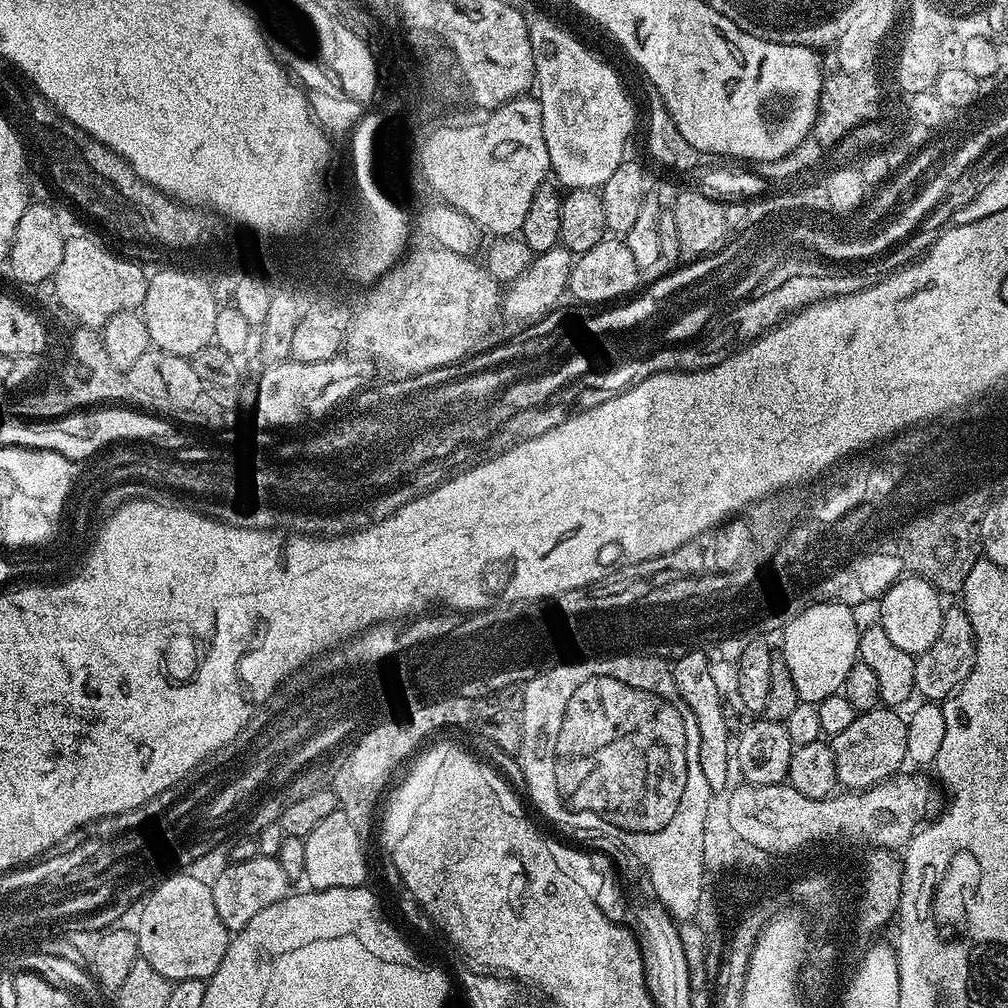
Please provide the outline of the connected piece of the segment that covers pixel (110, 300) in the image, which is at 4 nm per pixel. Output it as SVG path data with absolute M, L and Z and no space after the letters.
M71 236L64 241L62 266L54 277L60 304L88 329L103 329L114 314L139 309L146 298L148 276L132 260L115 256L96 236Z

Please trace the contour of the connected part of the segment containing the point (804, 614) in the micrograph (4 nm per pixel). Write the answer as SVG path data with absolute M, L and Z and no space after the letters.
M835 602L811 603L783 626L782 655L790 670L790 678L794 678L794 686L801 700L811 704L821 704L826 698L837 695L846 682L846 674L850 674L850 666L858 662L860 651L861 625L856 625L857 614L847 604Z

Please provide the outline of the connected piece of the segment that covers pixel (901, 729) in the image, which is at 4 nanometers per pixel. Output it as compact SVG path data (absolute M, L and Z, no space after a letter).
M881 706L856 715L854 722L842 730L842 734L831 737L834 766L839 787L844 790L863 790L873 788L893 776L905 766L907 756L908 721L900 717L899 711L888 706Z

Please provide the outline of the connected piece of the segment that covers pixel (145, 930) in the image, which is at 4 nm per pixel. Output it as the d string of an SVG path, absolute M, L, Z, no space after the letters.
M172 874L161 879L139 905L140 917L134 923L134 931L140 959L150 962L150 966L167 980L206 982L222 963L230 931L218 916L211 887L196 876L182 875L186 874Z

